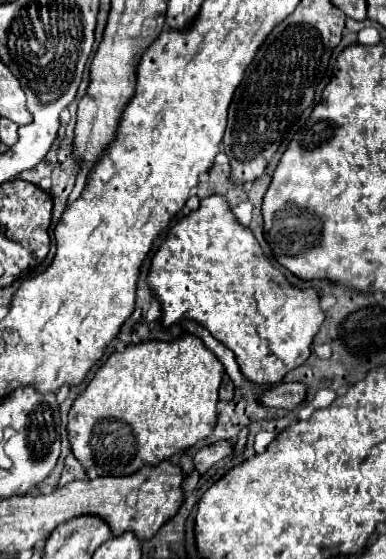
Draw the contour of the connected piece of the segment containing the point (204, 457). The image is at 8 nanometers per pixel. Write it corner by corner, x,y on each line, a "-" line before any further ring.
218,441
218,443
214,443
214,445
206,445
206,447
202,447
202,449
194,455
194,459
192,459
194,469
196,469
200,475
204,475
216,461
220,461
222,457
226,457
226,455
230,455
230,453
232,453
232,445
230,445
228,441

